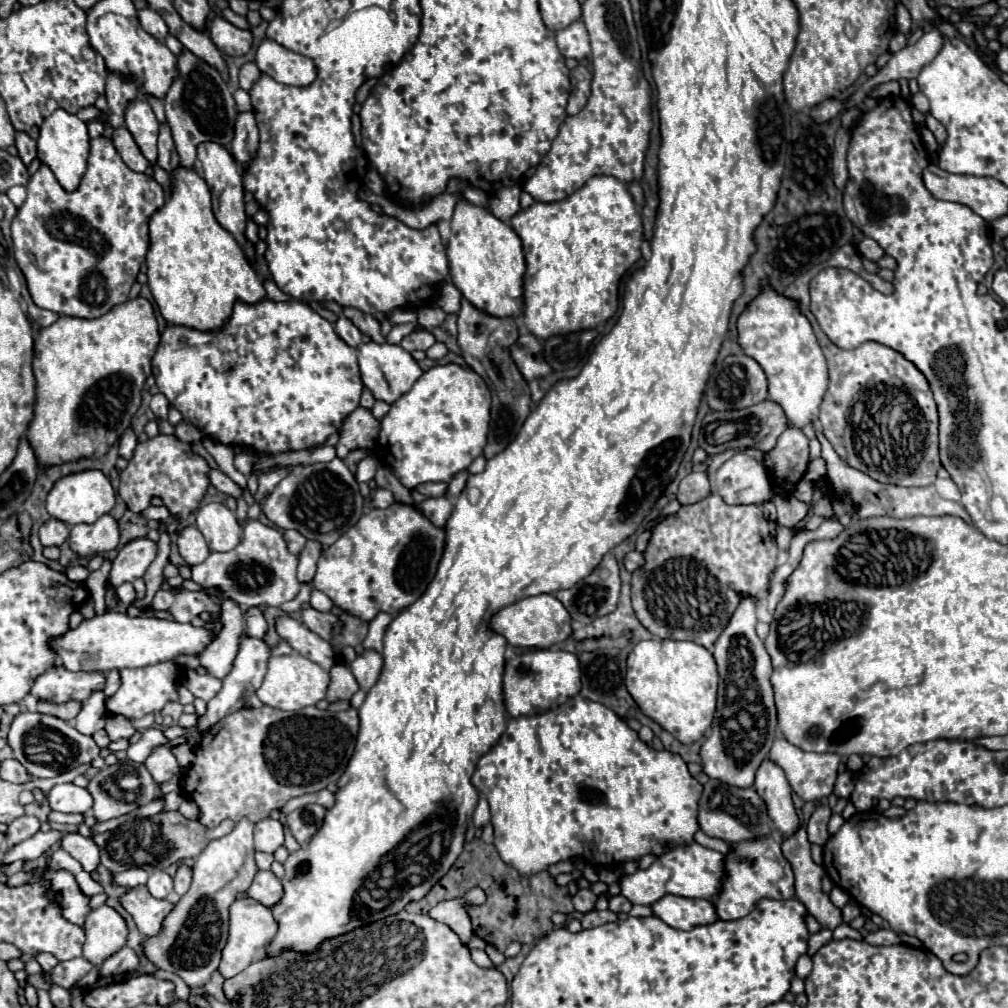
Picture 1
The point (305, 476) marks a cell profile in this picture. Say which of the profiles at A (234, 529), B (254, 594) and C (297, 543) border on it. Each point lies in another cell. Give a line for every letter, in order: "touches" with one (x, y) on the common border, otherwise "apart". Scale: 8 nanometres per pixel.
A: apart
B: touches (274, 526)
C: touches (296, 530)

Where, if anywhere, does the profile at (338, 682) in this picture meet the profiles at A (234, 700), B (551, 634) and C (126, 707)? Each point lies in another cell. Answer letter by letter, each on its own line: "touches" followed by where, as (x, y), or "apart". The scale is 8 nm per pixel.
A: apart
B: apart
C: apart

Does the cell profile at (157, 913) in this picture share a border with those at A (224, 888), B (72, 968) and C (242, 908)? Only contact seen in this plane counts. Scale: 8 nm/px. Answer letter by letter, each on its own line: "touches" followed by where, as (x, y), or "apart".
A: touches (162, 922)
B: apart
C: apart

